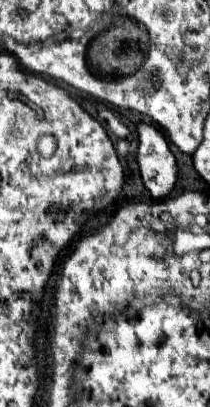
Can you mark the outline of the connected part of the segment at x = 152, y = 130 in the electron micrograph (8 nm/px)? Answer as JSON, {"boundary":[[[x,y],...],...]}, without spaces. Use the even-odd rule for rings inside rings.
{"boundary":[[[138,125],[136,163],[150,197],[154,201],[168,197],[177,183],[178,167],[164,135],[154,125]]]}

